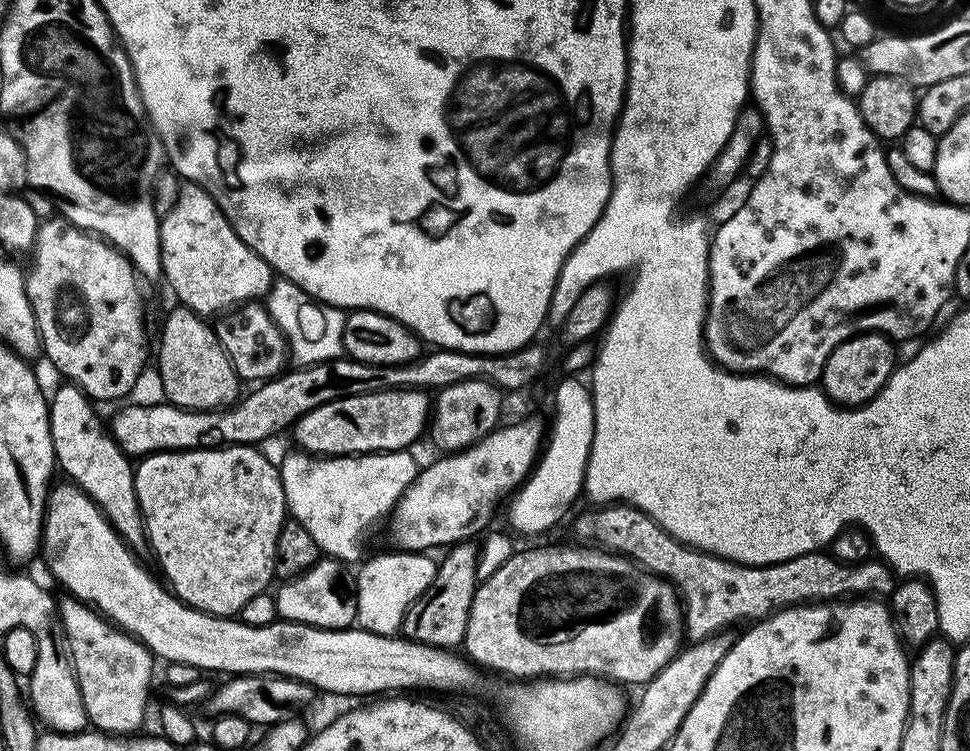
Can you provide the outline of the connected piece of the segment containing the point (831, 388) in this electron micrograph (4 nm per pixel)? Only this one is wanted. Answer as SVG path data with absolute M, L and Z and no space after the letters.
M861 332L843 340L824 363L822 391L833 404L859 406L867 404L882 390L897 363L893 341L879 332Z

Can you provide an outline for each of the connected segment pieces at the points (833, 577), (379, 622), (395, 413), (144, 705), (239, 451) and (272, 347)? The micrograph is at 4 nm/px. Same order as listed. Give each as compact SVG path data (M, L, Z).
M613 502L607 506L597 507L595 510L597 512L584 512L577 518L576 532L581 536L579 539L584 542L595 542L601 549L627 556L645 571L671 581L677 593L682 597L682 624L686 629L687 639L692 642L704 640L707 636L713 636L716 633L723 633L732 628L731 624L740 624L743 620L748 620L747 622L763 620L765 616L791 609L793 606L800 606L796 604L804 604L807 600L816 602L821 598L836 598L841 594L851 593L848 591L852 588L852 580L868 580L868 588L872 591L869 593L872 594L880 594L880 591L890 594L898 586L897 573L879 558L848 563L821 550L802 554L798 558L790 558L781 564L735 564L733 560L724 560L720 556L702 552L699 548L693 548L674 539L668 531L655 524L645 512L630 504Z
M388 550L385 556L376 556L373 560L365 559L359 565L360 573L355 573L354 587L356 590L356 624L367 632L377 632L383 636L394 636L401 631L404 616L408 608L430 586L436 573L437 561L423 552L401 552Z
M386 388L378 392L363 392L357 396L343 396L318 405L302 418L298 418L290 429L296 439L297 449L314 456L354 456L369 452L402 452L411 449L412 443L425 435L430 423L430 396L419 388Z
M75 598L61 599L58 611L64 621L64 635L68 638L68 651L72 657L72 667L76 669L78 690L82 694L88 723L93 729L109 734L136 734L144 724L148 712L148 683L152 680L154 656L149 647L135 636L105 618L95 608Z
M234 444L194 448L191 452L155 452L135 465L134 490L144 519L147 545L152 546L164 570L163 579L189 608L209 612L211 616L235 617L274 580L278 534L286 519L286 505L280 469L260 450Z
M249 302L239 305L235 310L223 313L215 321L214 327L218 342L222 346L222 350L226 350L236 375L240 377L241 381L273 380L275 376L285 371L287 364L284 363L289 363L290 360L288 341L284 339L282 330L274 323L263 303Z

